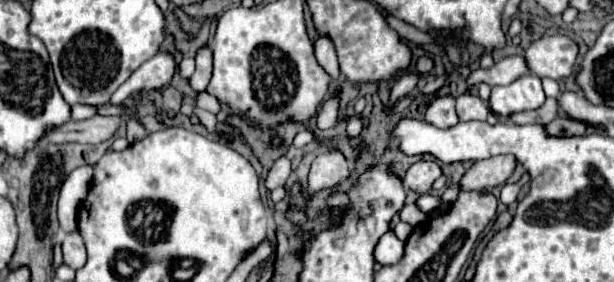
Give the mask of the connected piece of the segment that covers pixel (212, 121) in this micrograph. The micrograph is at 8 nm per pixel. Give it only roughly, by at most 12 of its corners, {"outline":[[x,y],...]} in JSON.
{"outline":[[195,109],[195,115],[201,119],[209,133],[217,129],[217,117],[209,111]]}

